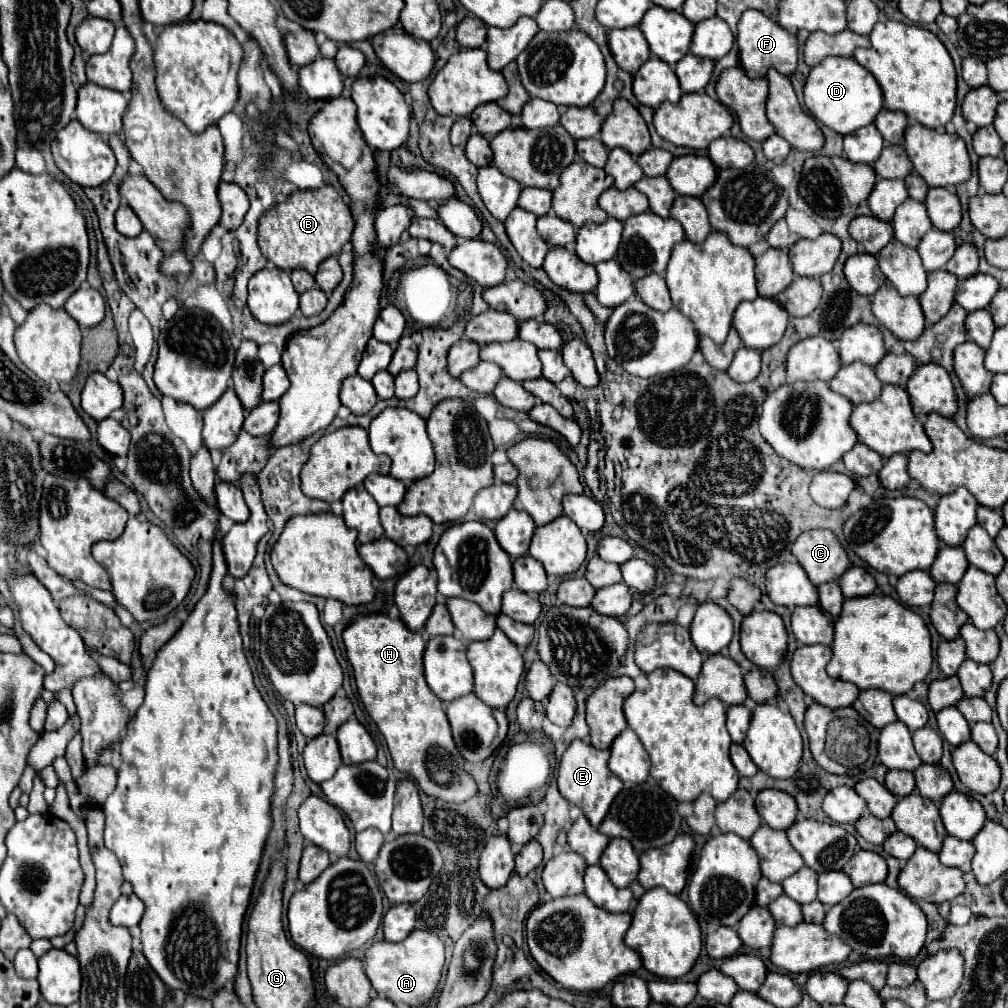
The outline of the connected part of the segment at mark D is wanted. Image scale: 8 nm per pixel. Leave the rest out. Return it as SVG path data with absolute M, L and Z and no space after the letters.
M827 56L819 66L811 68L807 84L805 84L805 106L825 126L833 128L839 134L855 132L861 126L867 126L875 120L879 110L883 108L883 94L875 76L859 66L855 58L843 56Z

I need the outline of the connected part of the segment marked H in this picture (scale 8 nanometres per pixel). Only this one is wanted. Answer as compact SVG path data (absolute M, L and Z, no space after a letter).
M371 614L357 618L351 626L343 632L343 642L347 650L347 658L353 666L355 682L359 696L365 704L365 710L375 720L377 728L387 740L387 748L391 750L391 758L397 770L407 772L415 778L419 790L423 790L427 796L439 798L443 802L467 802L479 792L479 786L475 778L463 770L463 758L455 746L455 740L451 736L451 726L447 720L447 714L443 710L443 702L431 692L431 688L425 682L423 674L423 652L425 652L425 640L419 632L411 632L399 618L389 618L385 614Z

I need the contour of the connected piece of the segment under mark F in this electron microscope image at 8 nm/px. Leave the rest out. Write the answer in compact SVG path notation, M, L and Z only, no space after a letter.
M747 10L743 12L739 24L737 24L737 44L739 44L739 58L741 58L741 68L745 70L747 76L751 78L765 78L769 68L775 68L783 76L789 76L797 70L797 50L799 42L797 36L779 24L775 24L771 18L767 18L759 10Z

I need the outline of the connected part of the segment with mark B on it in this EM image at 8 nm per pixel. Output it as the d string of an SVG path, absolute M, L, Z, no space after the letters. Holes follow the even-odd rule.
M321 186L315 190L307 190L307 192L297 190L289 196L287 202L277 204L273 210L269 210L259 220L259 248L261 248L263 256L267 260L271 260L277 268L291 272L295 290L299 294L303 294L301 296L303 316L321 314L327 306L327 296L339 286L339 282L343 278L341 266L335 258L327 258L327 256L337 254L343 248L343 244L351 240L351 232L353 232L353 218L351 218L349 206L337 194L337 190L333 186ZM297 268L303 268L303 270L297 270ZM307 270L311 274L317 272L315 278ZM311 288L315 288L315 290L311 290Z

